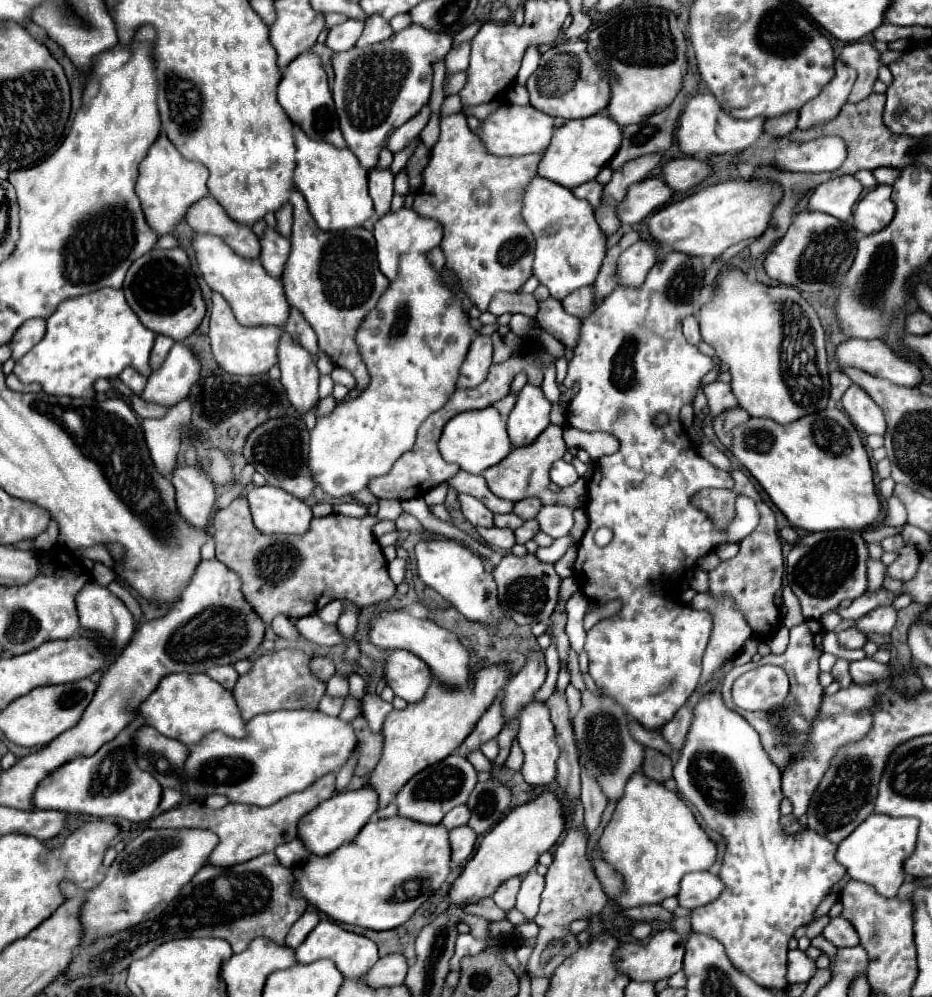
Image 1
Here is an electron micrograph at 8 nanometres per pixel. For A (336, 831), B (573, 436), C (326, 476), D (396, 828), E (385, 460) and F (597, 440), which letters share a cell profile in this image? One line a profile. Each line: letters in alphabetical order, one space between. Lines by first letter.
A
B F
C E
D

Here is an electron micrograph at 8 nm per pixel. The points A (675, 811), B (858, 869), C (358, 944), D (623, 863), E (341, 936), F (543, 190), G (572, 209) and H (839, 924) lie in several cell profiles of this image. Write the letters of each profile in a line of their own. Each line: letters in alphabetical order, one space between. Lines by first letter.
A D
B
C E
F G
H

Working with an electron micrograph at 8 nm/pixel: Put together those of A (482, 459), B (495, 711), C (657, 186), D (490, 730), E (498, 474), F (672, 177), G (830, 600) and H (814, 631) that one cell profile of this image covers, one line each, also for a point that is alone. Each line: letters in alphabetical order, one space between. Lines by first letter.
A
B D
C
E
F
G
H

